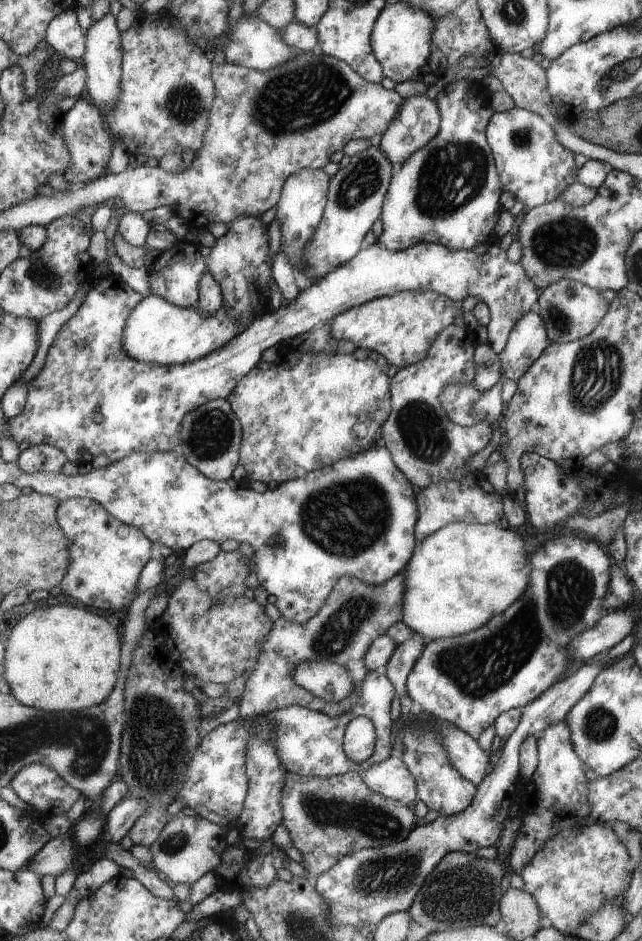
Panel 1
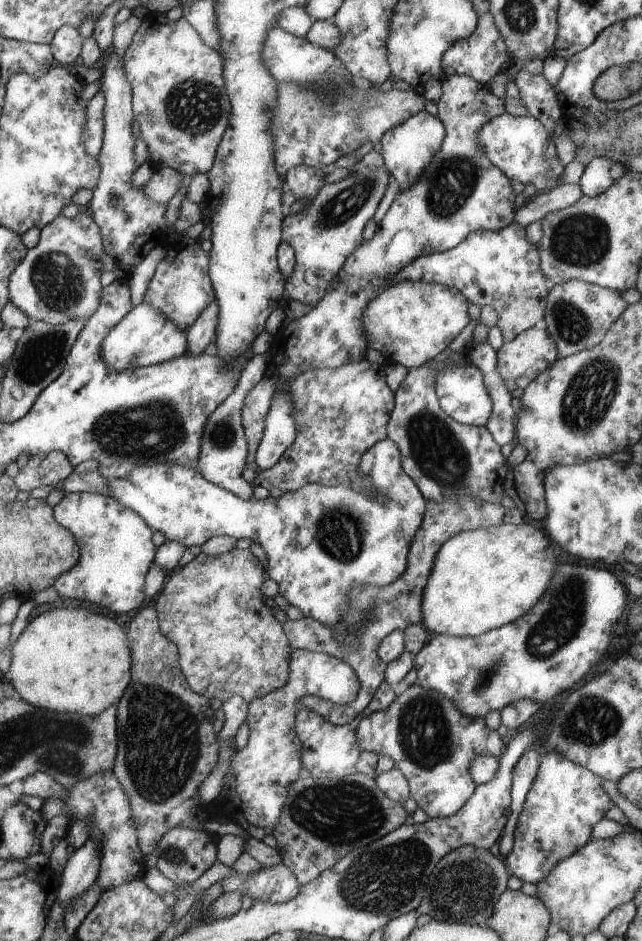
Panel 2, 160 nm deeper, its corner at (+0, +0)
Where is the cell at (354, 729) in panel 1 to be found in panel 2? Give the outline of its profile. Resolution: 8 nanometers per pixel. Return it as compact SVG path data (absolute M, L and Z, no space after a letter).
M417 682L406 688L406 691L401 692L401 694L393 700L393 703L386 707L386 710L376 711L368 716L365 716L355 729L355 733L357 736L357 743L363 751L361 754L389 756L392 759L392 762L394 762L394 767L396 767L398 770L401 770L404 776L408 778L408 782L410 782L411 798L414 798L417 807L426 812L430 819L451 817L453 814L458 813L459 810L467 804L468 800L474 796L475 790L478 788L478 784L475 782L475 779L471 777L470 770L473 760L482 754L496 757L501 756L501 754L504 752L504 749L507 748L504 737L498 733L497 729L492 729L489 727L487 722L484 720L484 717L470 718L468 715L465 715L456 706L456 703L454 703L451 698L448 698L447 695L440 694L440 691L434 689L426 690Z

